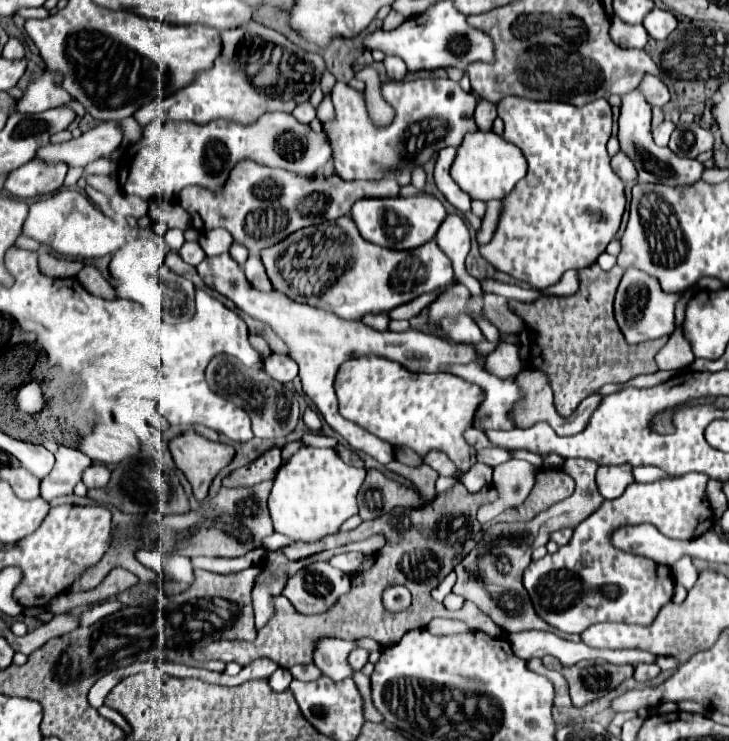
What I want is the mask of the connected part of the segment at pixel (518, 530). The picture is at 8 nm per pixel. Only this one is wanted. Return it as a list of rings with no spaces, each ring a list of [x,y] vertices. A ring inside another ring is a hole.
[[[573,494],[573,498],[565,498],[563,502],[557,502],[545,514],[539,514],[529,522],[489,526],[483,534],[481,544],[475,550],[471,550],[455,568],[457,584],[453,586],[453,592],[477,604],[485,614],[493,618],[495,624],[499,624],[509,634],[525,632],[525,630],[555,632],[553,628],[549,628],[547,622],[543,622],[535,614],[527,590],[521,584],[521,576],[531,562],[531,552],[539,546],[545,546],[549,542],[551,532],[559,528],[575,528],[579,522],[583,522],[589,516],[589,510],[593,510],[593,506],[589,506],[589,502],[581,498],[581,494]]]

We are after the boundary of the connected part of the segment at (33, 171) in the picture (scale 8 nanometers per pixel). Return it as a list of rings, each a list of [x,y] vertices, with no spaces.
[[[31,160],[23,168],[17,168],[7,176],[3,192],[7,196],[21,200],[55,194],[63,186],[65,174],[67,174],[65,164],[45,166],[41,160]]]

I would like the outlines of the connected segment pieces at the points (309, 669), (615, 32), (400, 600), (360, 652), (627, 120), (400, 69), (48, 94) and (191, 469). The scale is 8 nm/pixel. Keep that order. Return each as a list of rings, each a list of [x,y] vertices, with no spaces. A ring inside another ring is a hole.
[[[305,664],[305,666],[293,666],[291,674],[295,680],[317,680],[321,676],[321,670],[315,664]]]
[[[613,16],[611,18],[611,38],[621,48],[639,48],[641,50],[641,48],[645,48],[649,34],[641,24],[631,26]]]
[[[393,586],[393,588],[387,588],[385,594],[383,594],[383,602],[389,610],[397,612],[397,610],[405,610],[409,604],[411,604],[411,594],[407,588],[403,586]]]
[[[357,648],[349,656],[349,664],[353,666],[353,670],[361,670],[367,662],[369,662],[369,650],[365,650],[365,648]]]
[[[633,90],[621,98],[621,116],[619,116],[619,142],[621,150],[635,162],[639,172],[639,182],[665,184],[665,186],[693,186],[703,178],[703,164],[691,158],[681,158],[669,148],[657,148],[651,138],[651,106],[639,90]]]
[[[385,56],[383,64],[385,64],[385,68],[387,68],[387,76],[389,76],[391,80],[401,80],[401,78],[407,74],[407,66],[405,66],[405,62],[403,62],[401,58],[397,58],[397,56]]]
[[[43,72],[37,80],[33,80],[25,92],[25,96],[21,100],[17,100],[15,108],[17,112],[25,112],[25,114],[37,114],[37,112],[45,112],[49,108],[57,108],[61,104],[67,104],[71,100],[69,92],[61,90],[55,82],[59,80],[59,76],[51,74],[51,72]]]
[[[193,430],[173,438],[169,442],[169,450],[177,468],[187,476],[193,486],[193,494],[199,502],[203,502],[209,494],[209,486],[219,474],[221,468],[231,464],[235,450],[223,442],[211,442]]]

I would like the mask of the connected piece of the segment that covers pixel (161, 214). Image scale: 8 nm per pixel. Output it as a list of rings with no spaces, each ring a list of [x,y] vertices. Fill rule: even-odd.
[[[151,200],[151,210],[149,216],[159,222],[167,222],[169,228],[179,228],[179,230],[187,230],[191,226],[189,222],[189,214],[175,202],[165,202],[165,200]]]

